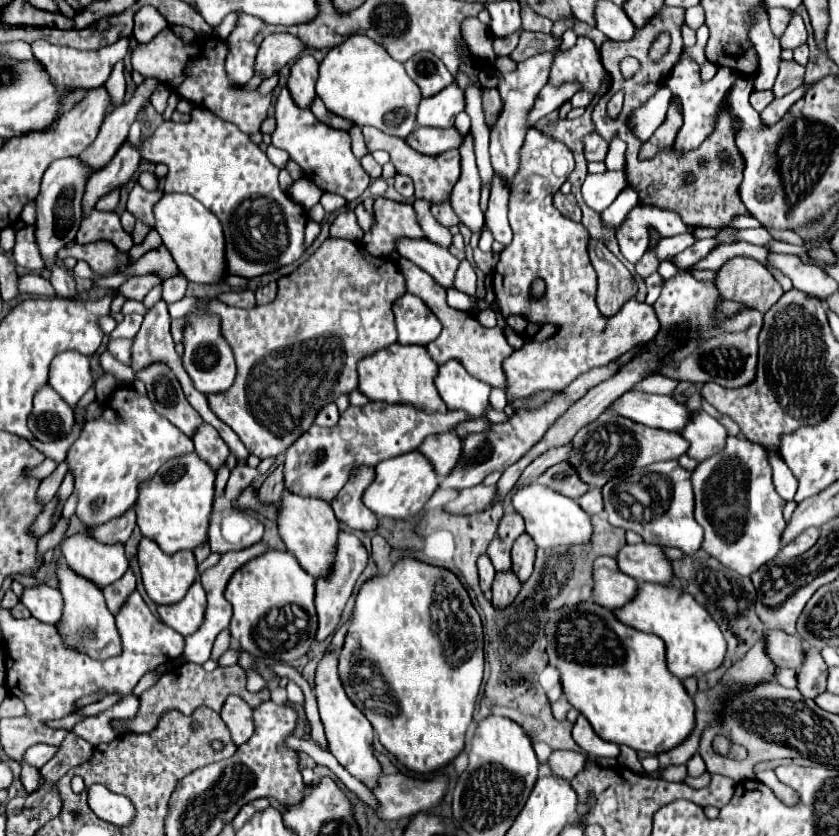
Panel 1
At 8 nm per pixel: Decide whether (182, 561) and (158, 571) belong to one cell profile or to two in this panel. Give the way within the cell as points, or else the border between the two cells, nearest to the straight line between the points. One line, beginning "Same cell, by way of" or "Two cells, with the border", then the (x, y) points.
Same cell, by way of (169, 582), (158, 579)

